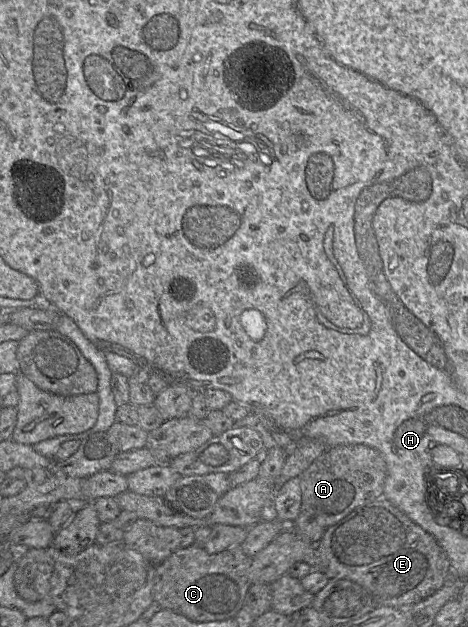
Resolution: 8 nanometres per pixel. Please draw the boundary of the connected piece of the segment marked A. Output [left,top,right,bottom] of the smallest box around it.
[299,444,387,529]

